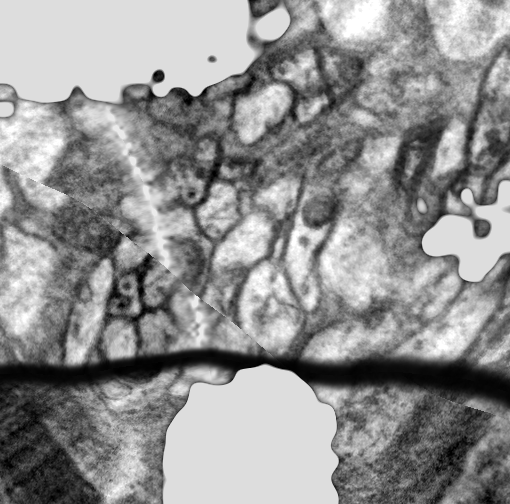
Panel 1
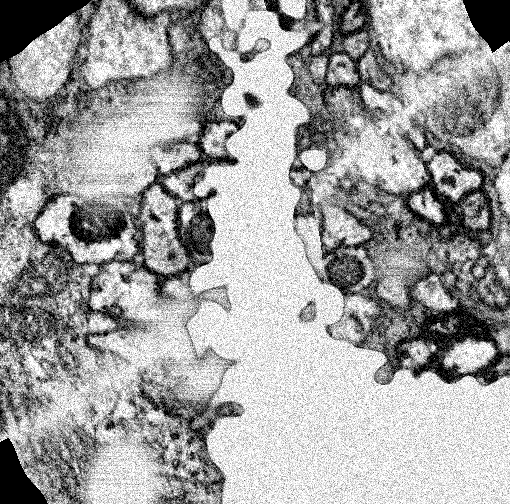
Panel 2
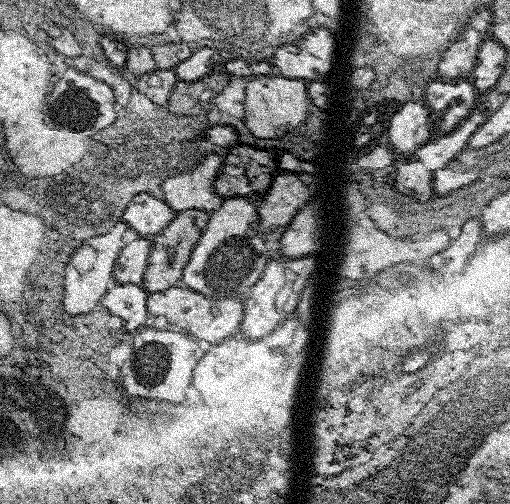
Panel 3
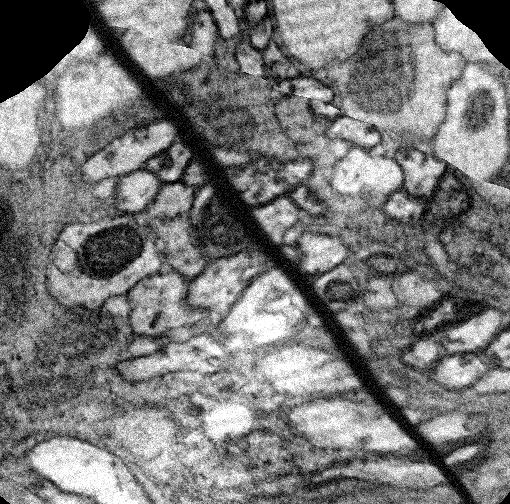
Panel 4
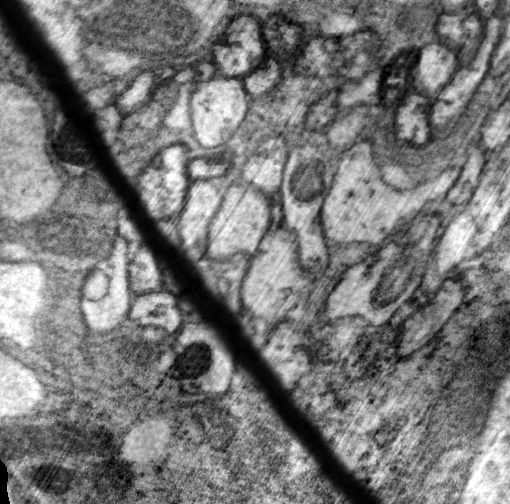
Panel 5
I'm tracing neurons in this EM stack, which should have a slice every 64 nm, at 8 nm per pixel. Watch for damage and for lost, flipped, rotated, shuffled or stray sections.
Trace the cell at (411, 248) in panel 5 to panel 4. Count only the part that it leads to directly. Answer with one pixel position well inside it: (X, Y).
(299, 372)

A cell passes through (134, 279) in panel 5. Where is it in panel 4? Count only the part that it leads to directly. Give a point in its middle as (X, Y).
(169, 167)

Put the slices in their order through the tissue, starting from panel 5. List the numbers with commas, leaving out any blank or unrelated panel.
5, 3, 2, 1, 4

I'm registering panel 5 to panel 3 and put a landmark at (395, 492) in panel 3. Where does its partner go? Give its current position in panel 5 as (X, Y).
(429, 468)

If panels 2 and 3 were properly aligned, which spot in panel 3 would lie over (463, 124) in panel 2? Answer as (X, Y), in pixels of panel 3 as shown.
(263, 26)

